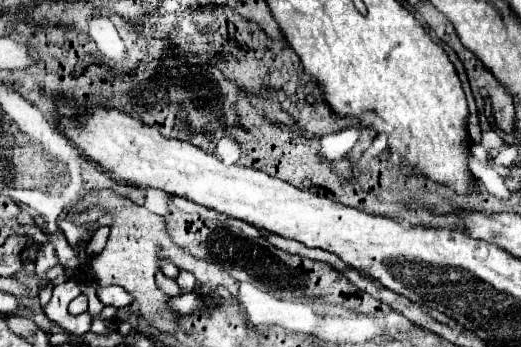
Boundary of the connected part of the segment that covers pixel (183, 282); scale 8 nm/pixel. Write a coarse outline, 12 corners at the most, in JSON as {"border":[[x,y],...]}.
{"border":[[180,270],[178,286],[184,292],[196,290],[194,274]]}

